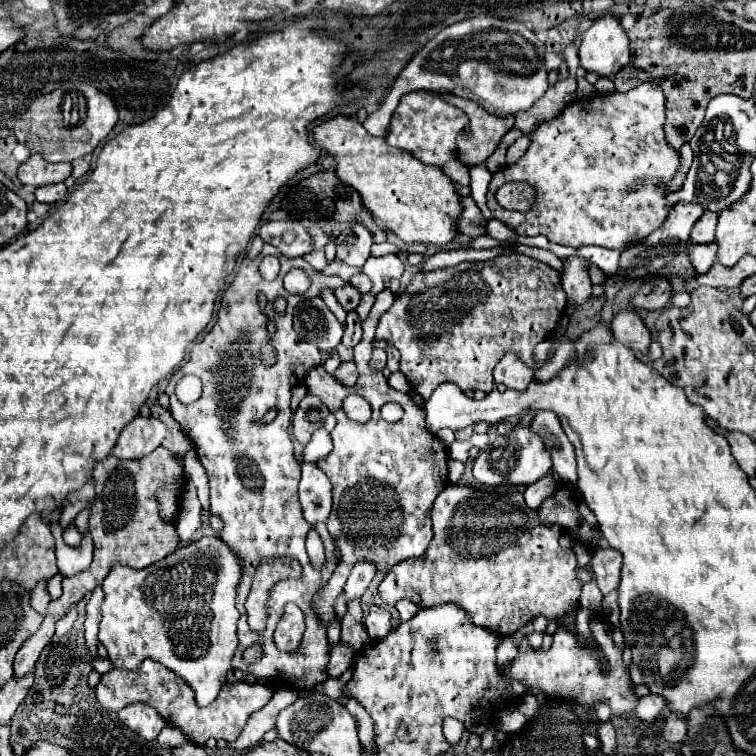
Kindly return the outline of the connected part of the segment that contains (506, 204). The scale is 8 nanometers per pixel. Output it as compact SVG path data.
M506 183L498 189L496 199L504 209L526 213L534 203L534 189L526 183Z

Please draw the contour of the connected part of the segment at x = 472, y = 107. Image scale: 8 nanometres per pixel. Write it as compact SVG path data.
M448 93L439 94L445 101L450 101L456 107L460 107L470 123L470 131L462 130L456 139L456 151L458 151L458 161L472 167L478 163L484 163L498 147L502 137L514 127L514 117L496 117L486 113L478 103L472 103L470 99L460 99Z

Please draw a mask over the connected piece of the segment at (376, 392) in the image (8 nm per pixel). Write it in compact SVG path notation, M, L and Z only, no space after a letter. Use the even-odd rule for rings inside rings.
M384 289L370 311L370 315L362 321L362 341L354 347L354 363L358 367L358 383L354 387L344 387L322 367L314 367L308 371L304 383L312 395L318 395L320 401L336 415L338 425L332 435L332 453L320 459L316 465L328 475L332 483L332 511L326 521L328 531L334 535L336 547L342 551L342 561L332 573L330 581L316 593L314 607L322 615L320 619L328 625L328 619L334 617L334 601L344 589L348 573L354 563L372 559L378 565L378 571L390 571L396 563L424 555L430 539L432 539L432 521L430 511L438 493L448 485L448 455L440 439L428 433L424 425L422 409L418 409L408 393L392 391L386 383L386 377L380 371L368 367L372 355L372 341L376 333L376 323L380 315L390 309L394 303L394 295L390 289ZM348 395L360 395L368 399L374 407L370 421L356 423L350 421L342 409L342 401ZM388 401L400 403L404 409L404 417L398 423L388 423L380 417L380 407Z

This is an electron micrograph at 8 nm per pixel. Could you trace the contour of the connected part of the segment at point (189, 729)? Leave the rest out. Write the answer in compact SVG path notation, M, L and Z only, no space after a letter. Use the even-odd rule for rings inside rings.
M146 659L136 671L112 669L104 673L96 687L96 697L98 697L98 703L110 711L120 711L132 703L148 703L166 719L166 723L180 727L192 743L204 745L210 737L224 739L228 743L234 741L242 733L248 717L270 701L272 689L262 683L254 683L254 685L248 685L242 681L224 683L224 687L220 689L220 695L208 707L200 707L192 695L192 687L188 687L184 679L180 679L170 669L162 667L158 661Z

